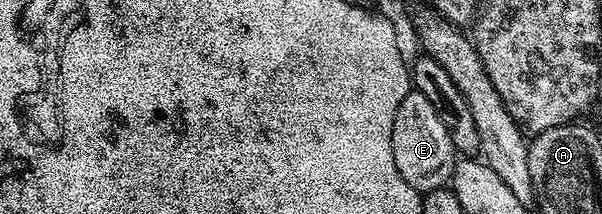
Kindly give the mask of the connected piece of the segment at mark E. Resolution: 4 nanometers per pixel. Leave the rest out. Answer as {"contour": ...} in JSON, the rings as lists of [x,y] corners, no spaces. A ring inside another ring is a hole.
{"contour":[[[412,92],[400,100],[400,108],[396,108],[396,120],[392,120],[392,160],[396,160],[396,169],[400,176],[412,184],[419,192],[441,190],[450,181],[454,170],[456,151],[452,144],[452,136],[448,136],[448,128],[444,128],[444,120],[432,108],[432,103],[422,94]]]}

